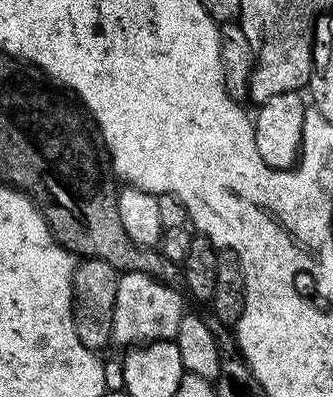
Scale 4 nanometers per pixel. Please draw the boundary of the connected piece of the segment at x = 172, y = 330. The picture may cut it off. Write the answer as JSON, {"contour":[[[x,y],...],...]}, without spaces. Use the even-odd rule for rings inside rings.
{"contour":[[[124,273],[118,278],[116,307],[112,319],[112,341],[116,346],[137,347],[147,341],[172,341],[177,338],[182,309],[183,294],[172,285],[165,285],[155,277],[143,273]]]}

